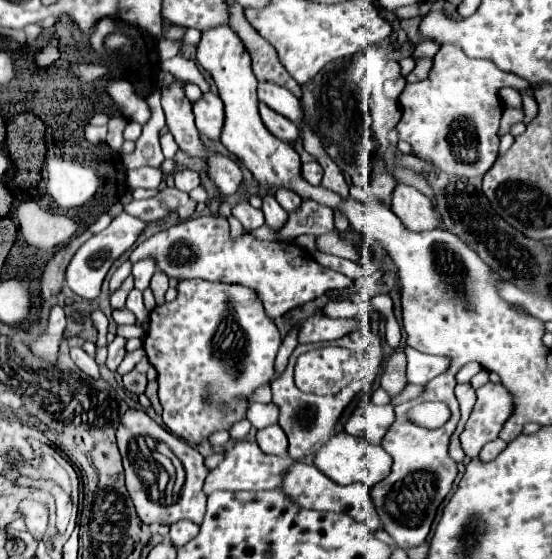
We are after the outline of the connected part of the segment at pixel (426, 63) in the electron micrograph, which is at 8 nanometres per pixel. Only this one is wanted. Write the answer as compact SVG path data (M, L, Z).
M415 58L415 68L407 76L407 82L417 82L417 80L427 78L427 74L431 72L431 68L433 68L433 60L431 58Z

